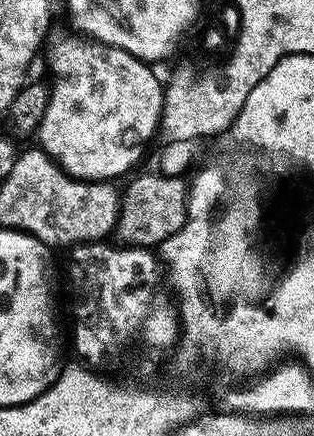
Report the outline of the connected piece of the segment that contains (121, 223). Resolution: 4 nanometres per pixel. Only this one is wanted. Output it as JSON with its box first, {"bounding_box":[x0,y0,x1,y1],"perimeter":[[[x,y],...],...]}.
{"bounding_box":[114,173,189,248],"perimeter":[[[160,173],[139,175],[127,188],[122,188],[119,216],[115,221],[114,238],[128,247],[158,248],[160,243],[181,229],[187,220],[189,183],[180,176]]]}

